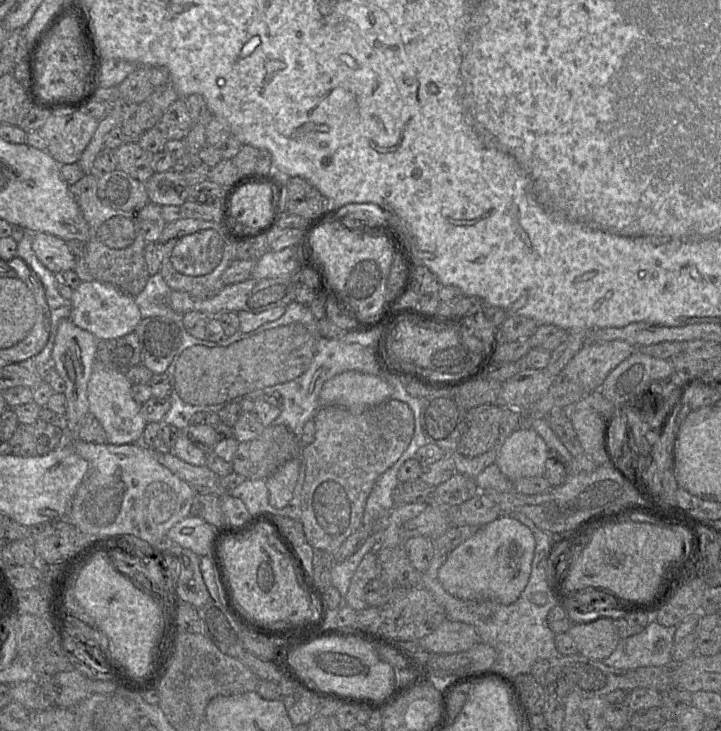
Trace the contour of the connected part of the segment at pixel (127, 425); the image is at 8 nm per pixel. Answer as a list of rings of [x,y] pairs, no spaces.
[[[97,351],[96,360],[93,365],[93,370],[91,372],[88,385],[87,385],[87,399],[89,403],[89,413],[93,415],[103,427],[106,437],[107,444],[113,445],[126,445],[133,443],[140,443],[143,430],[148,423],[144,417],[141,415],[141,406],[139,405],[131,393],[132,384],[128,380],[125,374],[112,371],[104,365],[97,363]]]

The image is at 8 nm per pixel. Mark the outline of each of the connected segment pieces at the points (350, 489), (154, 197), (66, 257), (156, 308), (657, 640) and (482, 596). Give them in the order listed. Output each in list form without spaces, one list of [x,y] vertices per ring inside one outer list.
[[[389,399],[365,410],[320,407],[313,419],[315,439],[301,451],[306,476],[300,521],[306,542],[333,554],[362,525],[366,501],[375,483],[408,448],[414,434],[414,416],[406,403]]]
[[[174,170],[155,172],[145,182],[149,202],[164,206],[181,206],[189,198],[189,185]]]
[[[45,232],[33,233],[32,248],[39,261],[58,276],[75,268],[76,257],[67,242],[58,236]]]
[[[160,273],[149,277],[144,290],[135,298],[142,318],[163,317],[174,321],[180,331],[186,331],[182,315],[175,312],[169,305],[171,289],[166,285]]]
[[[650,619],[638,634],[620,638],[612,654],[602,662],[616,669],[634,670],[640,667],[669,666],[675,626],[665,627]]]
[[[500,517],[451,551],[438,577],[444,590],[460,600],[491,600],[510,605],[528,583],[534,550],[534,536],[528,527],[511,517]]]

